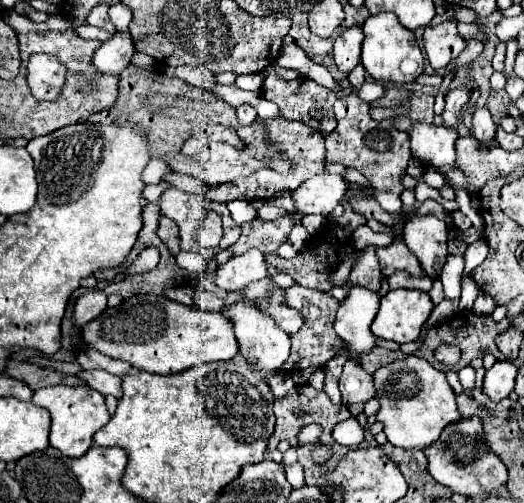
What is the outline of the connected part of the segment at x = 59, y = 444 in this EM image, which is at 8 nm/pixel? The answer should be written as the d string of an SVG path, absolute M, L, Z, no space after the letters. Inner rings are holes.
M68 385L44 387L34 391L32 403L50 411L52 415L50 445L66 457L82 457L92 447L92 435L110 421L104 395L100 395L90 387L68 387Z

